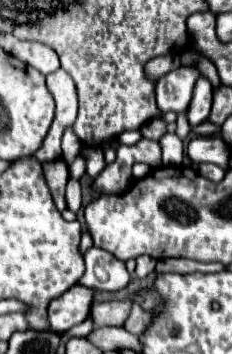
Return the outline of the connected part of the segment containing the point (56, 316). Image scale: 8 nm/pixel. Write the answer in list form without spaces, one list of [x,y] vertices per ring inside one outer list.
[[[72,286],[60,298],[54,298],[48,306],[48,324],[56,334],[68,332],[72,326],[84,322],[90,314],[94,290]]]

